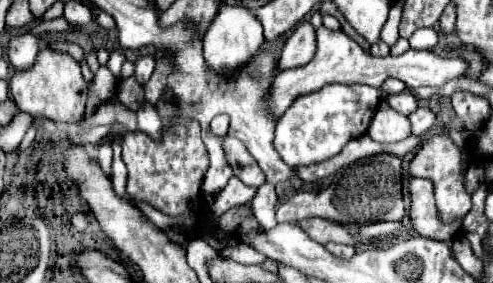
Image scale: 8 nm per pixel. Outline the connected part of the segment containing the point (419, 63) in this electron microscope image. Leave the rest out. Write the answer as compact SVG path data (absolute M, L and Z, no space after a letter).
M321 26L317 30L317 54L315 58L293 70L281 70L281 74L275 76L273 86L271 86L271 98L267 102L267 110L275 114L277 118L285 114L285 110L291 106L291 102L307 92L319 90L325 84L369 84L379 88L385 78L399 78L405 82L409 88L419 88L419 86L443 86L447 80L463 76L465 74L465 62L461 58L449 58L449 56L439 56L431 50L415 50L409 48L407 56L385 56L377 58L371 56L369 52L361 50L361 46L349 38L341 28L339 30L329 30Z

